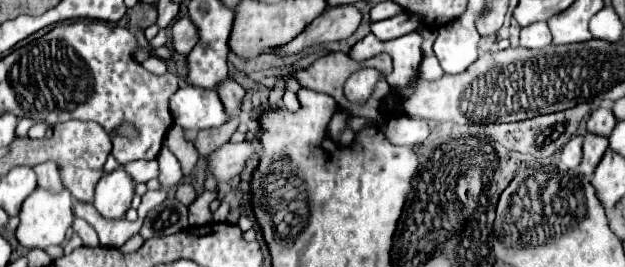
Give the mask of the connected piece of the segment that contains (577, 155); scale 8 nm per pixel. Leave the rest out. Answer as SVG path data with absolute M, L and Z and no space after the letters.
M575 136L569 140L569 144L561 152L561 164L569 170L575 170L581 164L581 136Z

